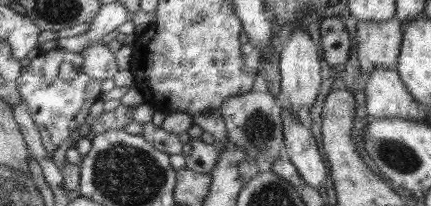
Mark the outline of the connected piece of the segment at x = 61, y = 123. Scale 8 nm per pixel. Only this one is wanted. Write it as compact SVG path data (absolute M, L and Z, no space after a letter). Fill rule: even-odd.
M59 47L49 52L40 52L38 56L31 60L31 63L23 68L22 75L18 79L18 85L22 97L32 111L32 118L36 121L43 144L48 153L52 155L64 141L73 139L76 129L86 123L90 118L90 109L96 101L101 99L102 83L98 79L88 74L82 74L85 57L80 53L72 53ZM64 61L73 64L73 67L80 74L74 80L66 81L58 77L60 75L60 65Z

